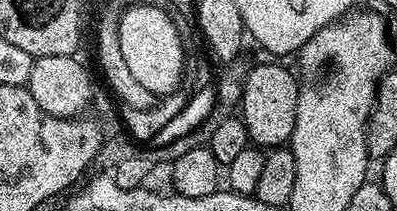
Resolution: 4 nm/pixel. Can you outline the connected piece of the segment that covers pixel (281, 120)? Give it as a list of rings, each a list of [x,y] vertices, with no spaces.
[[[253,63],[250,74],[245,80],[244,93],[238,107],[248,131],[249,141],[264,150],[278,148],[291,141],[300,97],[301,81],[298,79],[297,73],[283,68],[280,65],[283,63],[272,63],[276,64]]]

